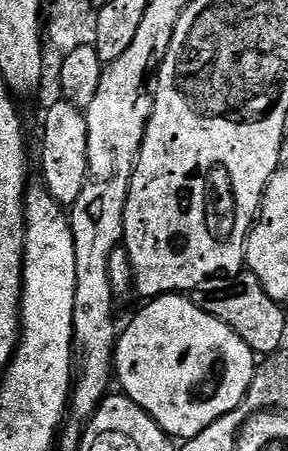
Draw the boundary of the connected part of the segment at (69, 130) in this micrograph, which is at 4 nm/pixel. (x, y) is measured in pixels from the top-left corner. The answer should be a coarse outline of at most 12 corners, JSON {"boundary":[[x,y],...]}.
{"boundary":[[56,98],[40,136],[42,183],[78,202],[88,177],[85,109]]}

